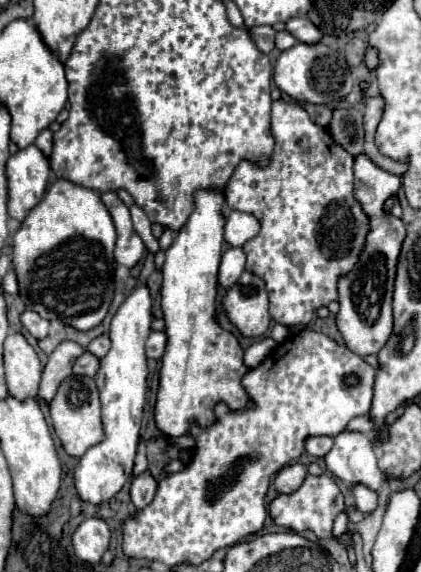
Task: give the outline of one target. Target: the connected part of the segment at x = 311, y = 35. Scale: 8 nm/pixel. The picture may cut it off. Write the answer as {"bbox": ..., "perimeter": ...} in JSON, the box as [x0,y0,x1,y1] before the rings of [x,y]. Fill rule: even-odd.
{"bbox":[287,17,323,43],"perimeter":[[[297,17],[297,19],[289,19],[287,21],[287,31],[293,33],[299,41],[303,43],[319,43],[319,39],[323,37],[323,31],[319,27],[315,27],[307,17]]]}

